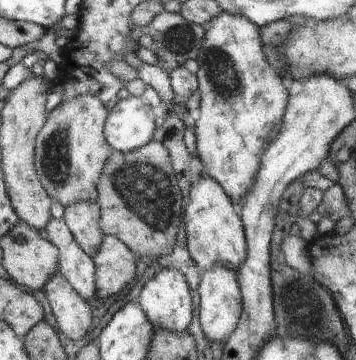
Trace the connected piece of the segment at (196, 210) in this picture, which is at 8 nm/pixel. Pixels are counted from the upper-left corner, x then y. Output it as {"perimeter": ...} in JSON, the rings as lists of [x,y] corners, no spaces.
{"perimeter":[[[201,175],[195,184],[191,184],[183,222],[188,252],[201,272],[211,269],[216,263],[236,270],[245,260],[246,239],[240,214],[236,212],[233,200],[209,176]]]}

